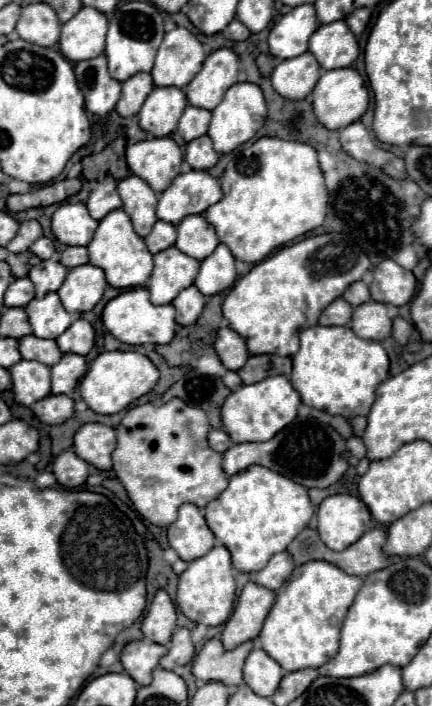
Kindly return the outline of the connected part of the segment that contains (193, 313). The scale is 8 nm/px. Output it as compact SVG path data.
M194 285L186 287L172 301L172 305L176 307L176 323L180 323L180 325L192 325L198 319L198 315L202 313L204 303L206 303L206 297Z

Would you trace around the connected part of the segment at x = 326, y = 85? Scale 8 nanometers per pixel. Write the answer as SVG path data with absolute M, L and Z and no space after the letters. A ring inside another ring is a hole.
M350 67L346 69L336 69L336 71L324 71L322 77L318 79L314 91L312 91L312 105L314 105L314 113L318 117L318 121L326 127L326 129L342 129L348 127L348 123L358 121L370 103L368 97L368 89L364 85L364 79Z

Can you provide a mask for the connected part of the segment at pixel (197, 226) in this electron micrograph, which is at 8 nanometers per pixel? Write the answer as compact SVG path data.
M188 215L184 223L176 225L176 231L178 231L176 247L188 257L194 257L198 261L212 255L212 251L220 243L214 233L214 227L204 219L204 215Z

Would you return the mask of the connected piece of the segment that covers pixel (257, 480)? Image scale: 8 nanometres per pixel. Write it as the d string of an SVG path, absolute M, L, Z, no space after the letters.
M252 465L250 469L232 475L228 487L204 507L210 531L230 551L234 569L244 573L264 569L272 555L286 551L312 515L314 509L306 487L260 465Z

